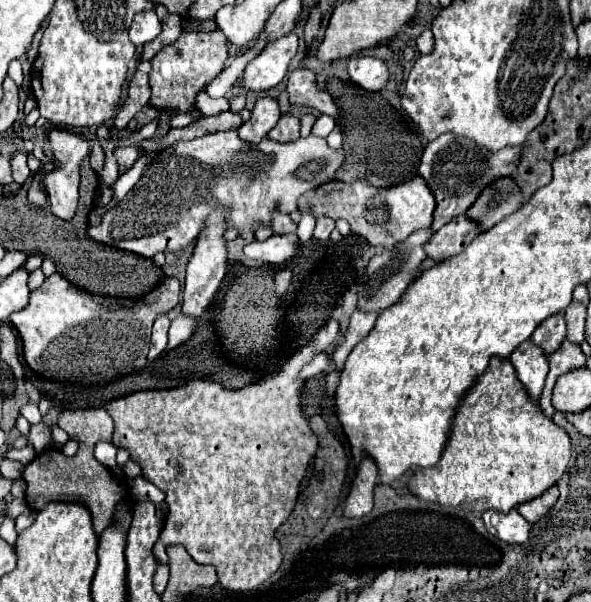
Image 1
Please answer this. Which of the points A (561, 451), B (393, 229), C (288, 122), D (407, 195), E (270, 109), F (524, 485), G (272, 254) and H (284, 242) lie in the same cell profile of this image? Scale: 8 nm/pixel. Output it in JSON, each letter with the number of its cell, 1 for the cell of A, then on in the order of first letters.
{"A":1,"B":2,"C":3,"D":2,"E":4,"F":1,"G":5,"H":5}

